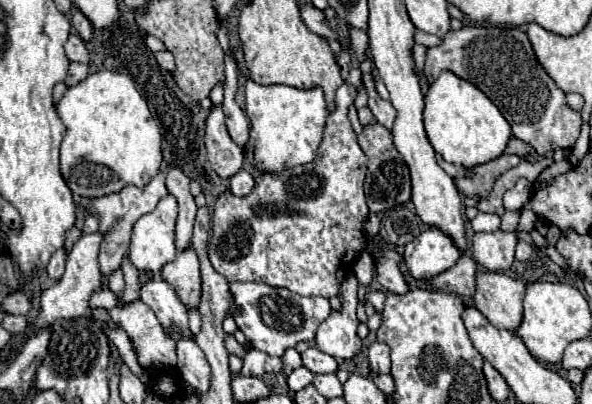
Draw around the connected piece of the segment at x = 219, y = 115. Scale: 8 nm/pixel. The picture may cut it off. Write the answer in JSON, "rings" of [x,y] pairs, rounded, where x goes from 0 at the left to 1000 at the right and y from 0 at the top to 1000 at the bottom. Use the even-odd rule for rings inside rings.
{"rings":[[[365,257],[348,297],[348,376],[351,376],[351,396],[361,416],[361,426],[372,441],[389,441],[395,436],[409,406],[412,406],[412,371],[392,351],[385,322],[382,322],[382,302],[378,302],[378,277],[375,277],[375,257]]]}

